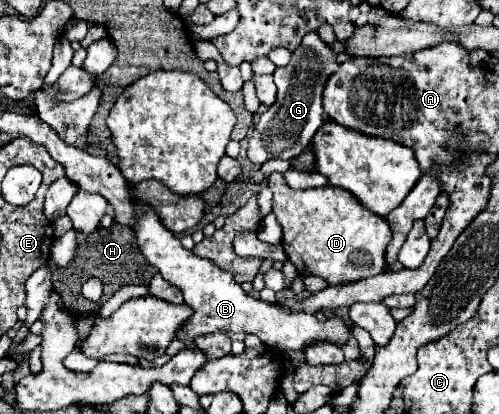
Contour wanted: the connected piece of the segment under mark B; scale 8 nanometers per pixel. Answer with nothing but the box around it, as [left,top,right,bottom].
[134,201,352,351]

